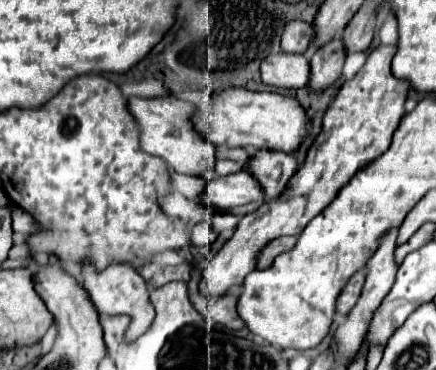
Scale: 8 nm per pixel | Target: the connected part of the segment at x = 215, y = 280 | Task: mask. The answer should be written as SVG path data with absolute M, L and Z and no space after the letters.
M380 44L368 54L362 70L352 80L342 84L338 96L324 114L320 134L314 138L304 162L292 174L284 192L262 204L258 210L246 214L236 226L234 236L212 260L204 264L200 290L206 298L222 296L230 286L242 284L244 278L256 268L258 252L270 240L286 234L298 236L312 218L322 214L322 210L336 198L342 186L346 186L356 172L362 170L362 166L368 166L386 152L392 142L392 134L404 116L404 102L408 94L408 82L392 78L390 62L394 54L396 46Z

